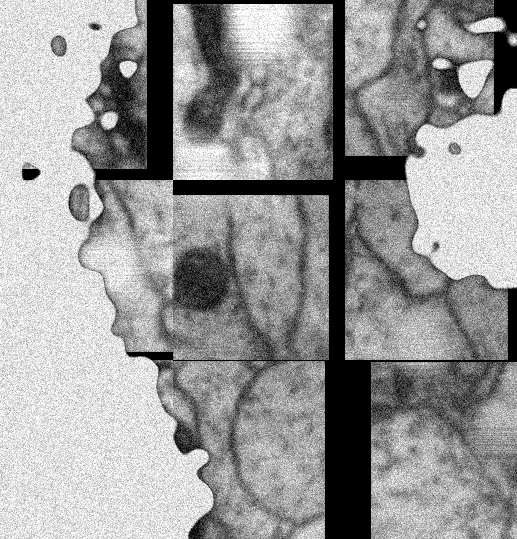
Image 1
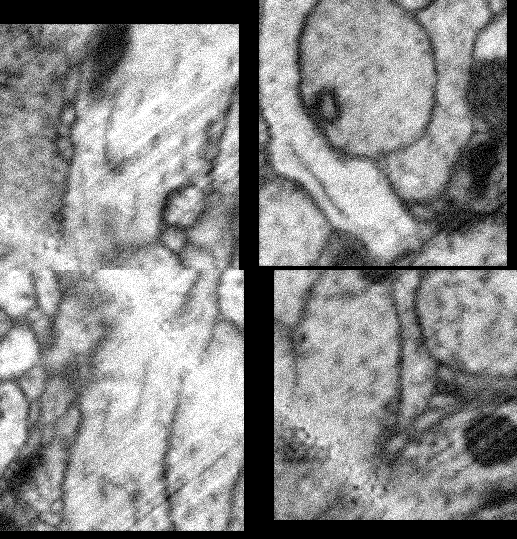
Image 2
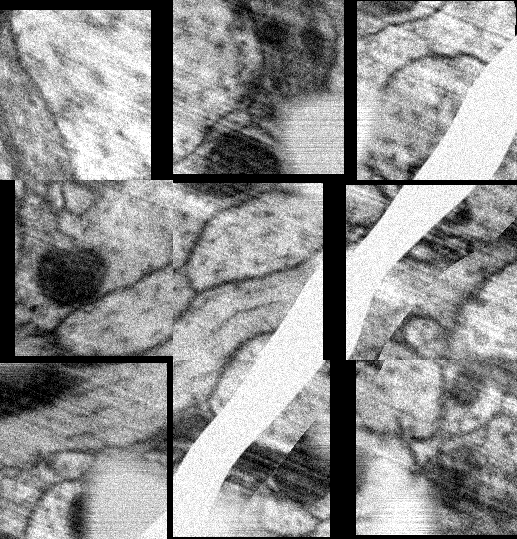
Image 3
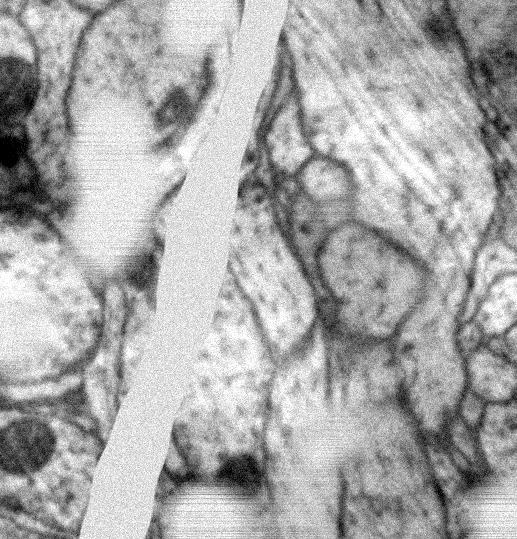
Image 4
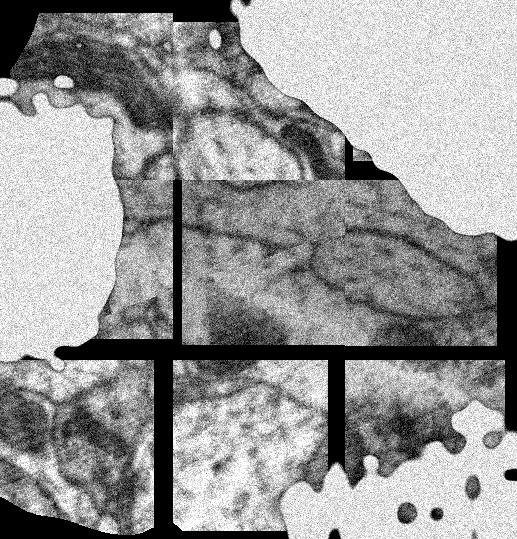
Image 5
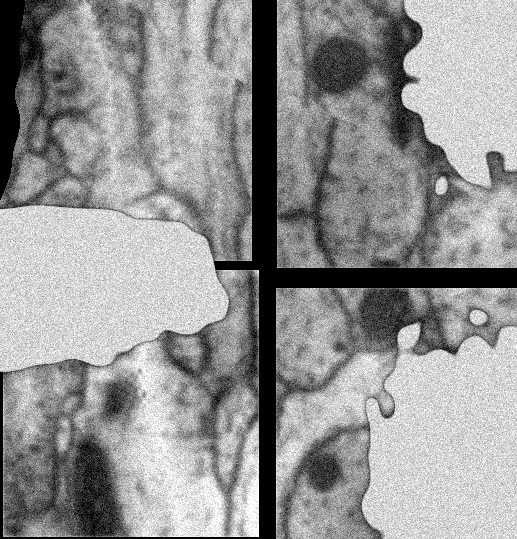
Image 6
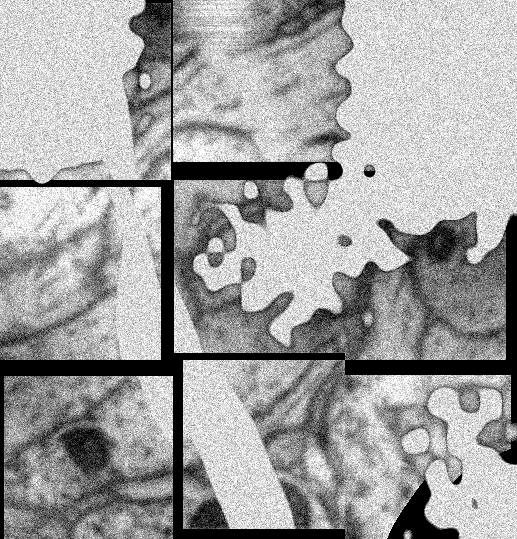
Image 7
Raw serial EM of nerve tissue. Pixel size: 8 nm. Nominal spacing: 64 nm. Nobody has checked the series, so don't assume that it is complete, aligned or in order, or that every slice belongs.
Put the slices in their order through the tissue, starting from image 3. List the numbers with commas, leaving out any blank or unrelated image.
3, 5, 1, 6, 2, 4, 7

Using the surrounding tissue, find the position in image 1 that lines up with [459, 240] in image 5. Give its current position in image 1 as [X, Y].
[323, 282]

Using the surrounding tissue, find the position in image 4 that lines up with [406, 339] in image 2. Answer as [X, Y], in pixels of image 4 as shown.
[115, 345]

